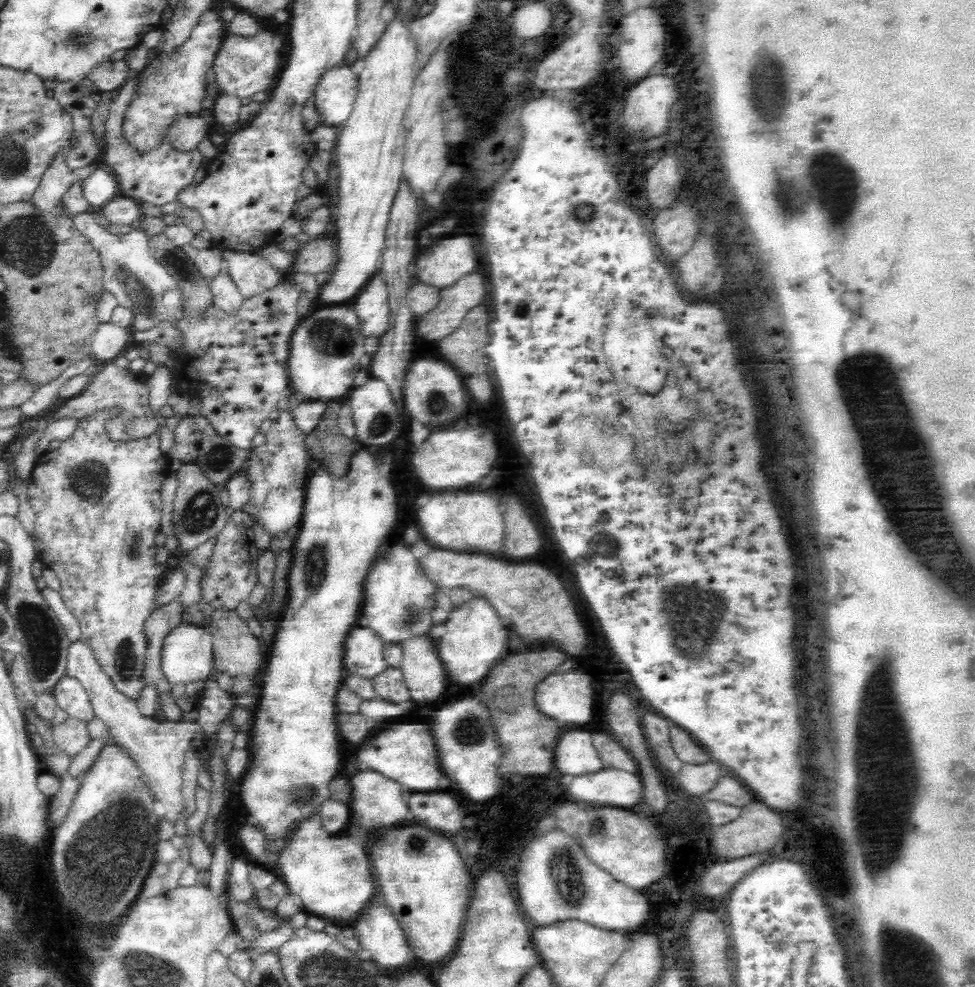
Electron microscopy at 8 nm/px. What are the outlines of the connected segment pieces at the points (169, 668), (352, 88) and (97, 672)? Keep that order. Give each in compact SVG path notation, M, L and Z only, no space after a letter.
M181 622L164 638L161 657L161 670L171 685L187 685L199 680L206 681L214 672L212 635L206 627Z
M348 63L330 68L314 88L315 107L320 123L336 127L348 120L358 94L358 76Z
M81 640L72 642L68 648L67 675L74 676L82 683L90 697L95 716L106 725L108 739L135 762L149 788L156 791L155 800L162 802L166 810L164 819L175 824L183 801L180 766L184 760L184 752L194 745L195 739L202 737L200 721L196 718L157 722L152 717L142 716L135 700L114 686L110 676L102 671L92 649Z

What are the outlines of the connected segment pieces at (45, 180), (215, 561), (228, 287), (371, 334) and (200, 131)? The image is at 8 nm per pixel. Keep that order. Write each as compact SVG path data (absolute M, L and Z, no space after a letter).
M66 153L58 154L50 168L44 172L40 186L33 195L32 204L42 212L50 213L60 205L62 198L68 190L78 182L86 178L96 170L96 166L90 163L78 168L70 168L66 162Z
M242 509L232 510L227 520L224 529L215 537L216 542L212 548L212 556L203 569L201 578L201 599L208 602L214 610L220 606L236 610L241 602L246 602L250 598L250 592L258 584L258 549L255 546L253 521Z
M223 263L220 272L209 279L208 283L212 302L228 313L233 313L239 309L243 296L240 294L236 283L232 280L232 275L228 271L228 264Z
M375 275L360 294L354 304L360 319L361 332L365 338L383 338L390 328L390 303L387 286L380 275Z
M186 114L174 120L167 129L168 141L180 150L197 148L209 132L206 120L198 114Z

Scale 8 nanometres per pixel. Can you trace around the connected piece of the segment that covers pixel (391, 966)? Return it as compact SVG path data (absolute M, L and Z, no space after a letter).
M382 902L370 904L366 912L356 920L354 924L354 936L358 939L363 953L372 958L372 962L382 970L398 970L406 964L406 960L412 960L411 948L408 946L406 937L394 915Z

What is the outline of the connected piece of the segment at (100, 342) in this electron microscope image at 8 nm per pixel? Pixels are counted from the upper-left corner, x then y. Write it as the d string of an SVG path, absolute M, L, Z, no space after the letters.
M100 323L95 330L91 344L91 355L102 362L115 360L123 354L126 345L132 341L132 331L112 324Z

